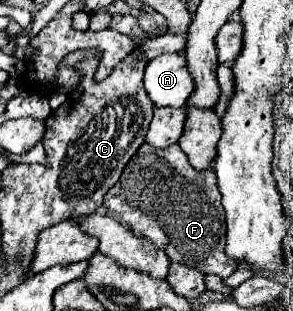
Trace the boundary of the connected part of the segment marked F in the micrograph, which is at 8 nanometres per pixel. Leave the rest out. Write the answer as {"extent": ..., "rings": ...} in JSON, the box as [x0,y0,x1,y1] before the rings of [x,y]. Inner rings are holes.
{"extent":[104,144,240,278],"rings":[[[142,144],[136,156],[132,156],[132,160],[126,164],[118,184],[114,184],[114,188],[104,196],[104,206],[116,212],[130,226],[132,232],[152,240],[158,248],[164,248],[170,262],[198,268],[204,274],[216,274],[220,278],[228,278],[240,266],[234,258],[226,256],[224,252],[226,222],[224,222],[224,208],[220,204],[220,190],[216,184],[214,170],[198,172],[196,168],[192,168],[178,144],[168,148],[154,148],[150,144]]]}

